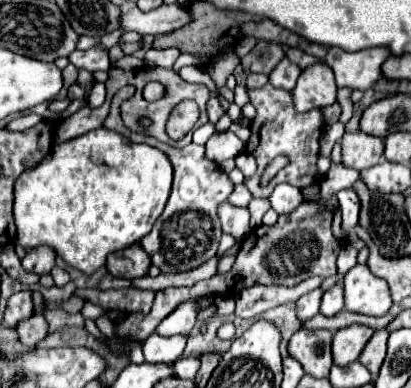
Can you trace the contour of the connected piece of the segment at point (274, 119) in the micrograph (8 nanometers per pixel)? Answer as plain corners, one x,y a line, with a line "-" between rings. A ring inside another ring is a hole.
267,84
259,90
249,90
249,98
251,98
251,104
257,108
257,116
251,122
251,140
247,144
247,152
257,158
259,168
253,178
245,180
245,186
251,190
251,194
255,198
265,198
265,196
271,196
271,188
281,182
287,182
297,188
305,188
305,186
313,184
315,176
311,172
317,172
315,162
319,156
319,140
321,140
321,132
323,132
321,112
317,108
313,108
305,114
297,112
293,106
293,100
291,100
291,92
275,88
271,84
-
277,156
287,156
289,164
283,170
279,170
277,176
263,188
259,182
263,176
263,168
267,168
267,160
273,160

